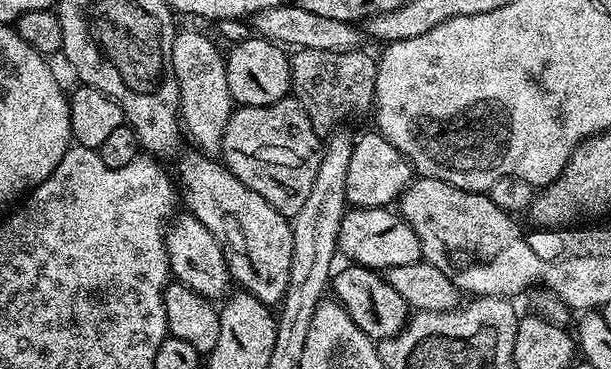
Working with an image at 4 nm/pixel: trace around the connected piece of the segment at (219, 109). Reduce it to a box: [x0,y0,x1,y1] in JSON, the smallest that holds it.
[172,31,236,153]

